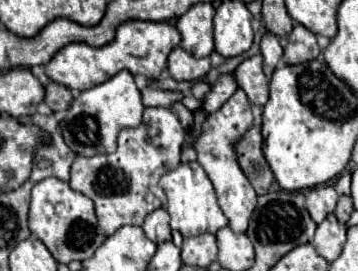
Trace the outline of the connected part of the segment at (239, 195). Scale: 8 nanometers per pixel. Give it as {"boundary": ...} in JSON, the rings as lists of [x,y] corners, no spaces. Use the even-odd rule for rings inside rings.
{"boundary":[[[237,89],[233,93],[233,97],[221,109],[207,115],[207,119],[203,123],[203,133],[193,143],[195,149],[197,149],[197,161],[203,165],[205,173],[209,175],[211,183],[215,185],[219,207],[225,213],[225,217],[229,219],[229,227],[235,233],[245,233],[247,231],[251,213],[257,207],[257,193],[253,191],[253,185],[249,183],[249,179],[243,175],[241,167],[237,165],[235,151],[233,151],[233,145],[251,127],[251,123],[253,123],[251,105],[249,105],[245,93],[241,89]]]}

